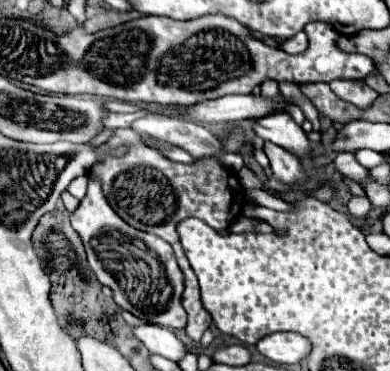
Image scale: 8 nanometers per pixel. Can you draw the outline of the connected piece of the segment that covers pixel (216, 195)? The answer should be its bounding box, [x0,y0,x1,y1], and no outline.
[91,139,245,341]

